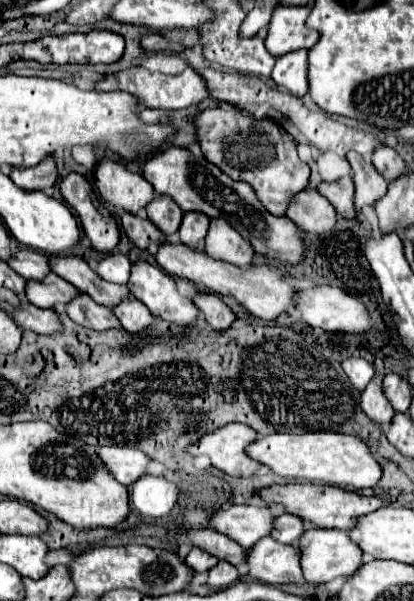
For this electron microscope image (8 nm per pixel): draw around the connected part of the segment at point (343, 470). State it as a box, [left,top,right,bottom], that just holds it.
[245,431,381,489]

